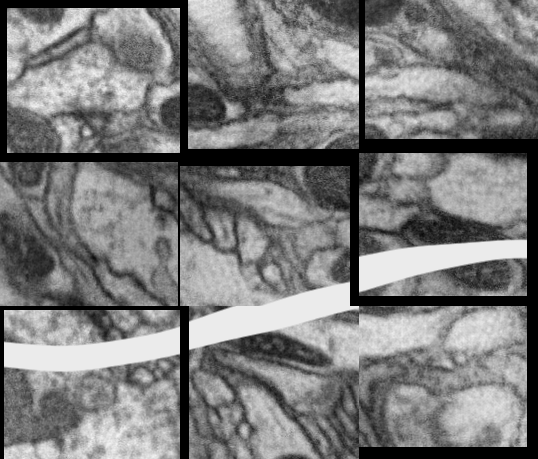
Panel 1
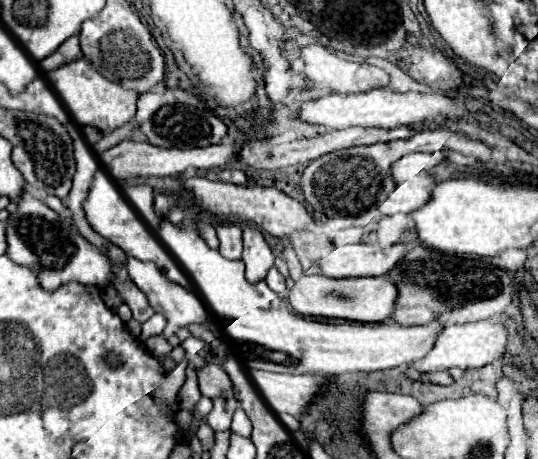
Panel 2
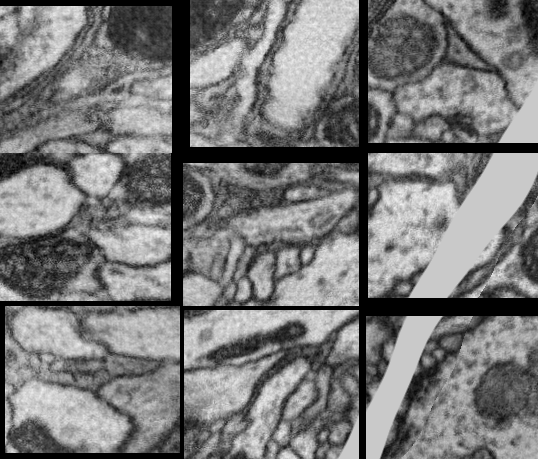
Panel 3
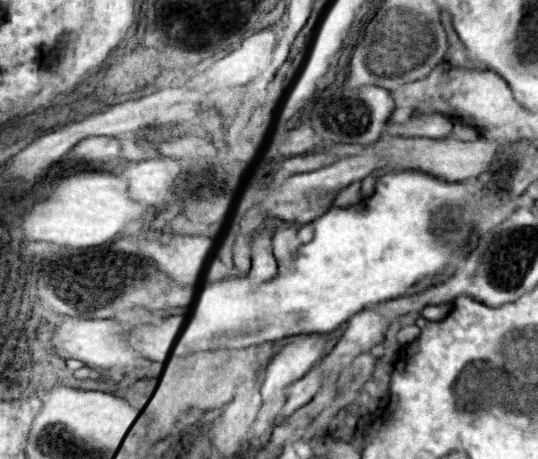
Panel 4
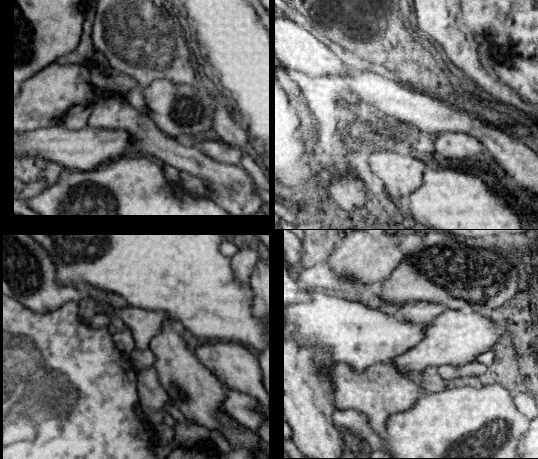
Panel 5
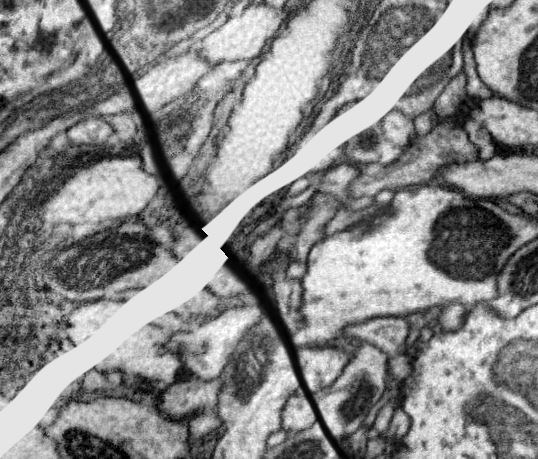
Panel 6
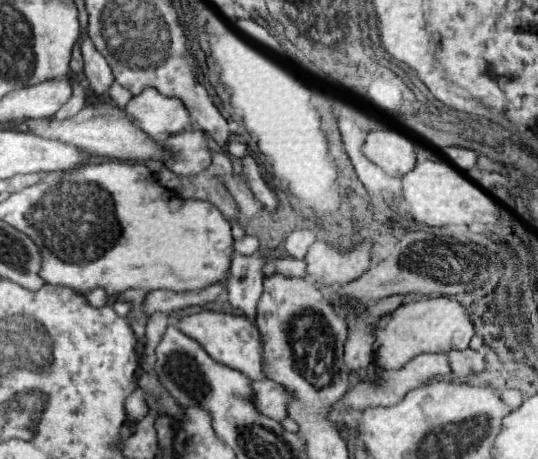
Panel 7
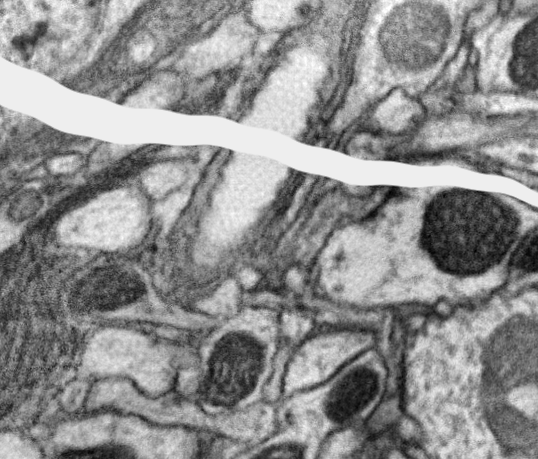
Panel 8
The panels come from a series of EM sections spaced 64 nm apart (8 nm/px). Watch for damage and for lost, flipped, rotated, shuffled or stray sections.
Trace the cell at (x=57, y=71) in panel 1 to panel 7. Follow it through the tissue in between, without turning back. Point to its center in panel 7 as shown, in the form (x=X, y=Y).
(x=46, y=100)

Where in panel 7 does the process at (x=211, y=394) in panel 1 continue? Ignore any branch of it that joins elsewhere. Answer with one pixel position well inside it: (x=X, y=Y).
(x=272, y=398)

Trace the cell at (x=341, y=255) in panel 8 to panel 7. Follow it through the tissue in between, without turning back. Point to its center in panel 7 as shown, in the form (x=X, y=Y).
(x=103, y=227)

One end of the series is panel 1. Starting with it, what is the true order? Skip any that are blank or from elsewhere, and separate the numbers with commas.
1, 2, 3, 4, 5, 6, 7, 8

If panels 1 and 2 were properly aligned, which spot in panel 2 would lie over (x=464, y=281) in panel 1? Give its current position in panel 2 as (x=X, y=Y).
(x=458, y=294)

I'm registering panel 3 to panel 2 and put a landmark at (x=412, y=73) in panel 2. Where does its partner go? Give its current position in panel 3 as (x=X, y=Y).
(x=96, y=86)

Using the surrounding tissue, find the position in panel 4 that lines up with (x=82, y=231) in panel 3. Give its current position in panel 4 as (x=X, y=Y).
(x=130, y=241)

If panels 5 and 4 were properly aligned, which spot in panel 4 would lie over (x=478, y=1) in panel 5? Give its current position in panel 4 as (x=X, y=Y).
(x=74, y=7)

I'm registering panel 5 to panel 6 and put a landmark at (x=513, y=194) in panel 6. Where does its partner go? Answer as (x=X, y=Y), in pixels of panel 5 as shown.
(x=44, y=162)

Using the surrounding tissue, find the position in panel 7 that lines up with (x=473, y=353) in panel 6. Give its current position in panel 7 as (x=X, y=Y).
(x=69, y=332)

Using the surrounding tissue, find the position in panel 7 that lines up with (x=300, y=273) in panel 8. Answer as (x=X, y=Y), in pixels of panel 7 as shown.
(x=244, y=243)

